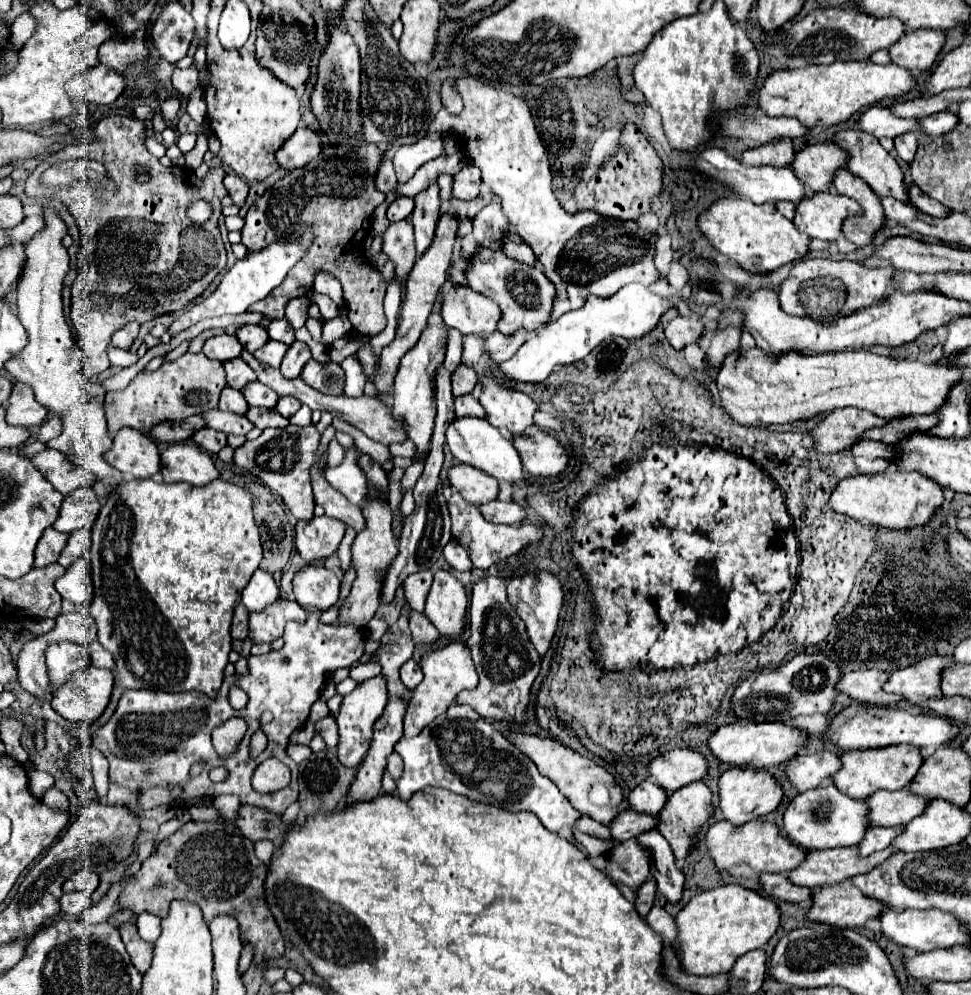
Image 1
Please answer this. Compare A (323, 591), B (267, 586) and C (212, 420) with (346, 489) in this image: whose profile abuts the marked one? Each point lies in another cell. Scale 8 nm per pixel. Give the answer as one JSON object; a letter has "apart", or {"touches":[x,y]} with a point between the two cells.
{"A":"apart","B":"apart","C":"apart"}

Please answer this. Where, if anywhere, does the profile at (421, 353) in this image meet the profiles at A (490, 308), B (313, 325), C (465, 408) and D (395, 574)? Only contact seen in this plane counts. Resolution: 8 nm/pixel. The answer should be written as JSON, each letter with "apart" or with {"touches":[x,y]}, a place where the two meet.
{"A":{"touches":[441,318]},"B":"apart","C":"apart","D":{"touches":[435,408]}}

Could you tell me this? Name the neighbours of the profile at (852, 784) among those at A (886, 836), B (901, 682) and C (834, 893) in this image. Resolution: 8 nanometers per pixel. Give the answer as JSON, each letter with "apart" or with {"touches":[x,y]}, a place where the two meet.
{"A":"apart","B":"apart","C":"apart"}

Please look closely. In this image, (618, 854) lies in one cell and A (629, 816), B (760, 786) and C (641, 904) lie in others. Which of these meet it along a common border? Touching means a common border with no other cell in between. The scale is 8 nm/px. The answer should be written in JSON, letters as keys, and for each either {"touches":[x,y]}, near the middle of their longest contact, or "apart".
{"A":{"touches":[625,839]},"B":"apart","C":{"touches":[643,883]}}

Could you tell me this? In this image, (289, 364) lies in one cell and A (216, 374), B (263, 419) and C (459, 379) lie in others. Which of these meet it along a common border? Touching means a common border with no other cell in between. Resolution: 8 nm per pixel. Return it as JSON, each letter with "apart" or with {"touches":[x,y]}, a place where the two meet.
{"A":"apart","B":"apart","C":"apart"}

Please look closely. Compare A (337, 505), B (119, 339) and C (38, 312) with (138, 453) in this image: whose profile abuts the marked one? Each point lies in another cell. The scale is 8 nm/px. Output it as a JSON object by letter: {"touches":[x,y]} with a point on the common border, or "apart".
{"A":"apart","B":"apart","C":{"touches":[106,460]}}

